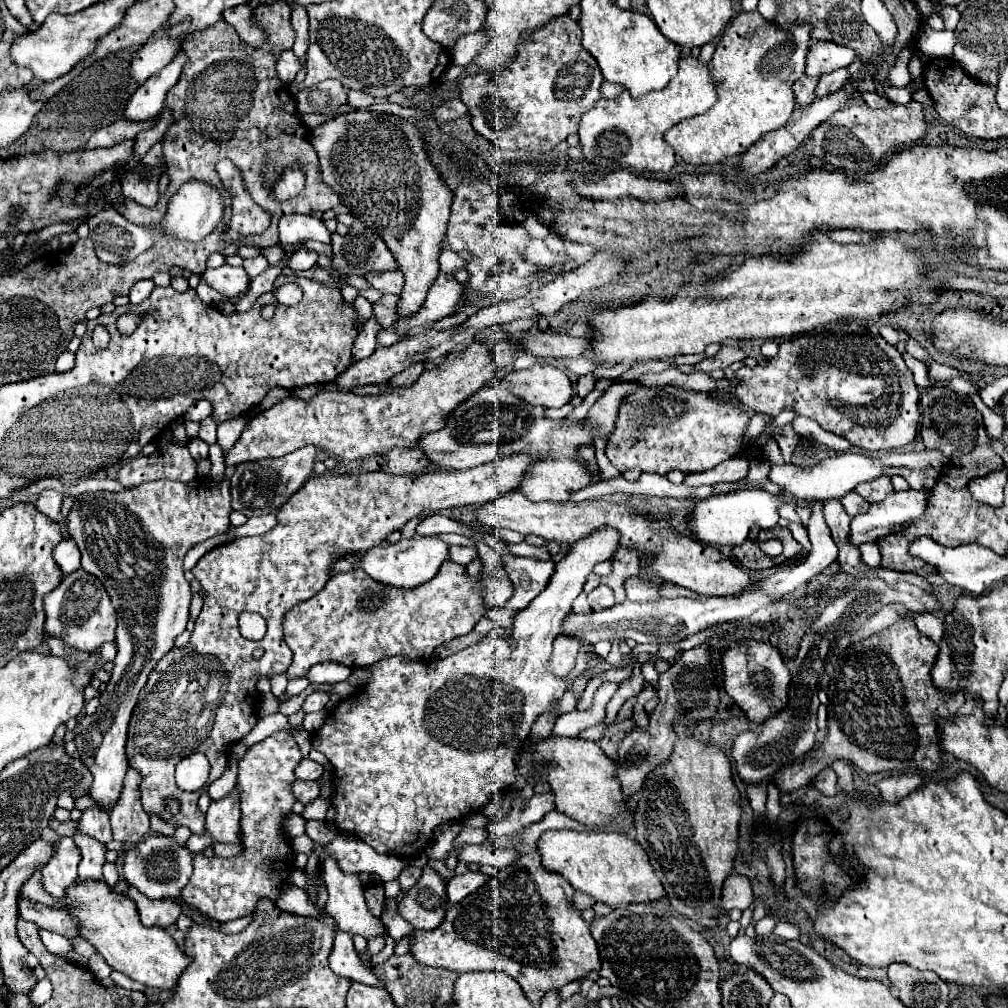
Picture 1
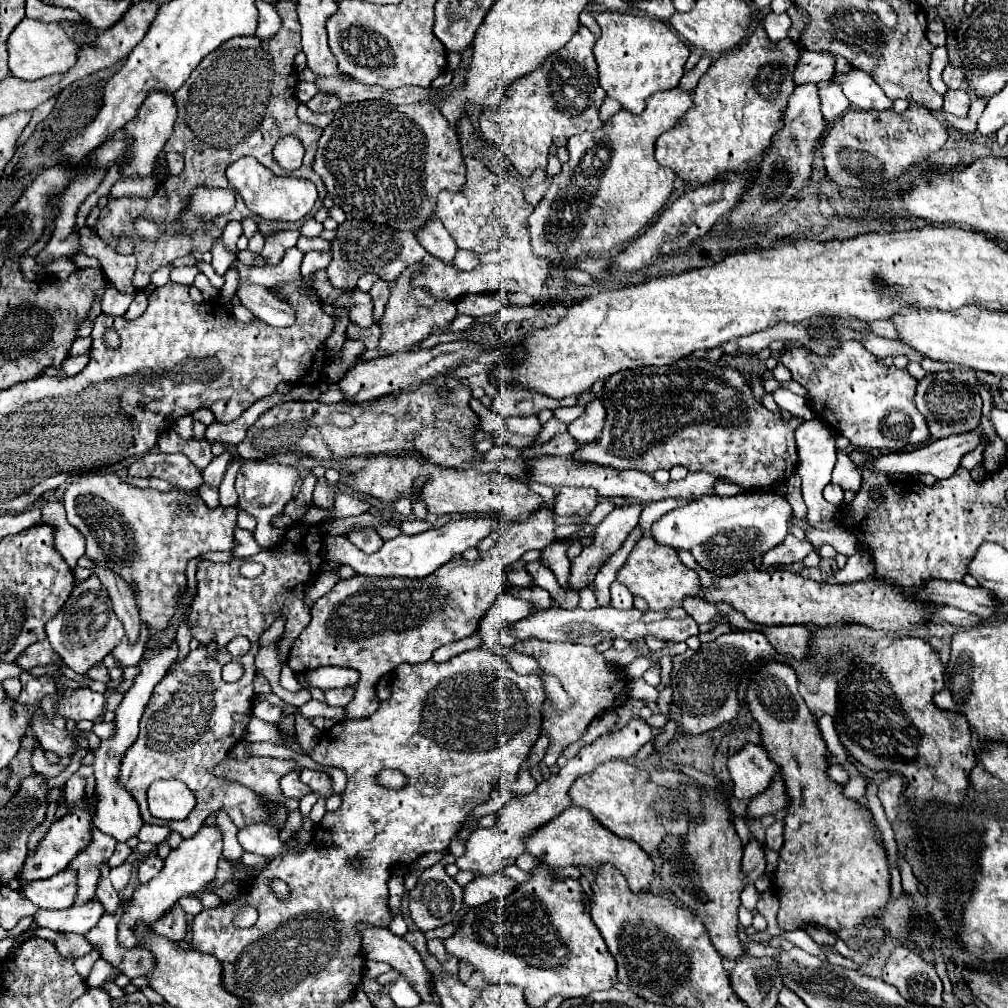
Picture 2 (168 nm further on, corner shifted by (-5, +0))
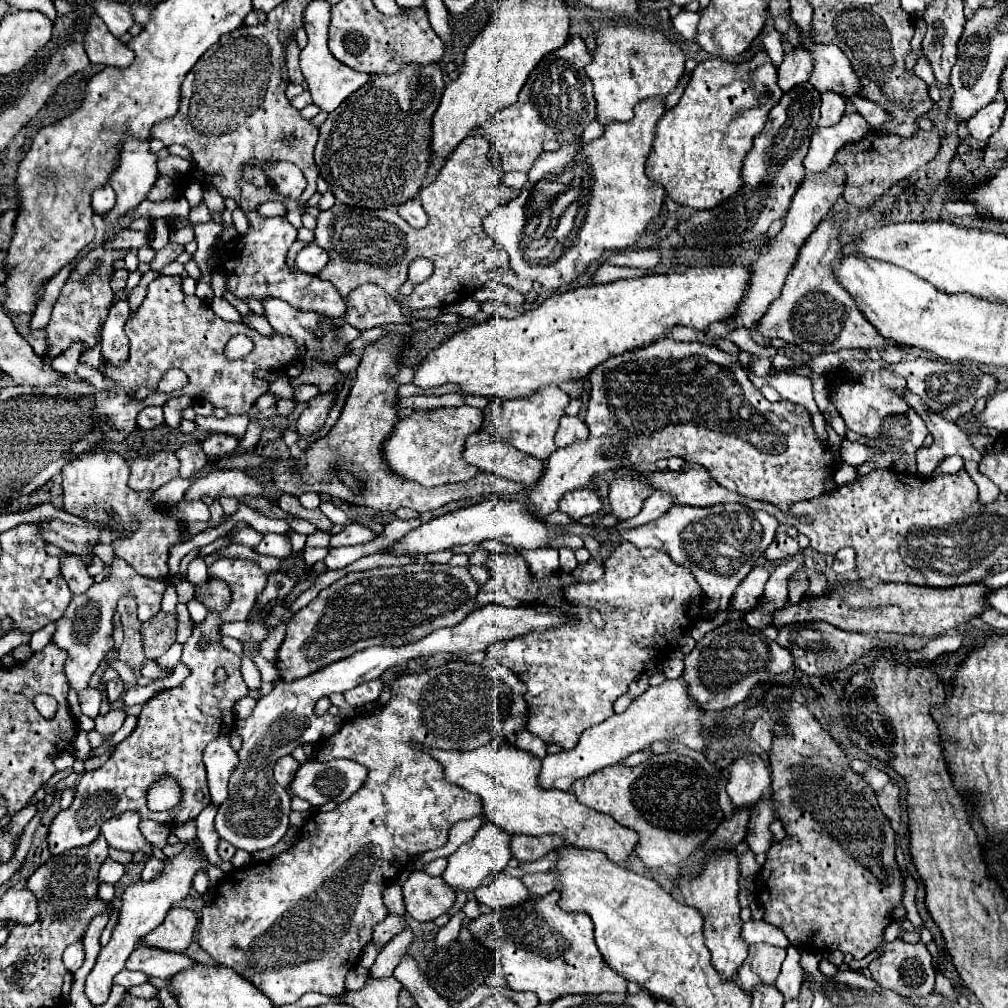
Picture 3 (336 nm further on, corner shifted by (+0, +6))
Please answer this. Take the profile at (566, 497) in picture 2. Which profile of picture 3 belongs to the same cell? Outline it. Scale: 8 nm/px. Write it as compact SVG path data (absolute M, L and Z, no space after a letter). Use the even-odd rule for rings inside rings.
M583 487L583 489L575 489L575 491L569 491L567 495L563 495L563 499L559 501L559 511L563 511L565 515L569 515L571 519L581 519L585 515L593 515L597 511L601 511L603 507L603 501L599 499L599 495L589 489L589 487Z

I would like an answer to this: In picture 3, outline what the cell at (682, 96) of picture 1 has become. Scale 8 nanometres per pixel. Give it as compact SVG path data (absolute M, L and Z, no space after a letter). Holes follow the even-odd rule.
M645 99L635 105L635 117L627 123L611 123L605 133L595 139L593 143L573 143L563 145L557 153L541 153L539 159L533 163L531 171L527 173L527 183L521 187L521 193L511 203L497 207L489 213L489 217L483 219L485 233L507 251L509 255L509 267L515 275L531 281L539 281L545 289L559 289L563 285L569 285L571 281L585 275L585 271L597 263L605 251L625 251L627 247L637 247L645 227L659 217L665 189L661 185L655 185L645 175L645 161L651 153L651 145L655 139L655 125L665 113L663 109L665 99ZM535 197L547 197L549 205L561 205L563 213L557 217L557 223L553 231L547 235L543 247L535 247L533 239L543 235L543 211L549 213L549 207L541 209L541 203L533 203Z

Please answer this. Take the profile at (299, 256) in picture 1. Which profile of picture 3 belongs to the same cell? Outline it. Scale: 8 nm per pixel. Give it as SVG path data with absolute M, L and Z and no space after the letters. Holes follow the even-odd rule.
M311 243L309 247L305 247L297 257L295 257L295 265L299 271L303 273L311 273L317 275L329 261L329 255L325 249L321 249L319 245Z

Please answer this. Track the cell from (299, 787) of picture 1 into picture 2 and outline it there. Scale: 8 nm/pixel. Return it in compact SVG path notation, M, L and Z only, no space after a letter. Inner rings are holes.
M298 771L284 775L284 777L280 779L280 787L282 787L282 793L284 793L286 797L294 797L294 799L300 799L300 797L304 797L304 795L308 795L308 793L312 791L312 789L308 789L308 785L304 785L304 783L300 781Z

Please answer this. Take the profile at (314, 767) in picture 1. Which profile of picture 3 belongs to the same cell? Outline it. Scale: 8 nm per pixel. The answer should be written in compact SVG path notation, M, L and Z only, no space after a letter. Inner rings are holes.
M337 759L337 761L327 761L327 763L319 763L319 761L307 761L303 763L297 773L295 779L291 781L291 785L287 787L287 791L295 797L301 797L305 801L309 801L313 807L321 807L327 801L335 801L335 803L343 803L347 801L355 791L359 791L367 779L367 767L355 763L355 761L345 761L345 759Z

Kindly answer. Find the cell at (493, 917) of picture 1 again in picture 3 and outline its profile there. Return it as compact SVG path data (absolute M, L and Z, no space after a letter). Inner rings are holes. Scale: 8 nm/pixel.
M553 891L543 899L481 915L471 923L471 933L479 943L497 949L509 987L533 991L541 1003L553 1003L565 995L627 993L627 979L611 971L595 947L591 919L563 911L557 901L559 895Z

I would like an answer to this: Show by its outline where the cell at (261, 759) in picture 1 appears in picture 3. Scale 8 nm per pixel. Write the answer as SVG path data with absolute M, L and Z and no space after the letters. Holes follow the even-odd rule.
M221 735L211 741L203 751L203 761L207 767L212 804L221 805L228 797L229 777L239 765L237 753L229 745L229 735Z

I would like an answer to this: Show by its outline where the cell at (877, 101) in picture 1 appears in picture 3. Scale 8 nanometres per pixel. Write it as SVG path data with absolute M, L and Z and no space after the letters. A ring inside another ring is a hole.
M799 29L799 39L813 57L813 71L809 83L819 91L833 91L845 97L855 97L859 93L859 77L855 75L849 59L835 45L817 45L803 39L803 31Z

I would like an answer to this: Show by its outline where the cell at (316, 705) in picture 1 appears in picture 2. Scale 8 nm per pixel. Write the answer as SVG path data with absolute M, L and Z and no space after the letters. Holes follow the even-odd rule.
M344 687L344 689L328 689L324 691L324 697L326 697L326 703L328 705L340 705L340 707L346 707L352 697L354 697L354 687Z

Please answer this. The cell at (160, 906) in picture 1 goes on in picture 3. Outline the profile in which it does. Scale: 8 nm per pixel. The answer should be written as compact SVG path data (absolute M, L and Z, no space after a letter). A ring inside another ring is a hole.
M171 907L165 921L149 935L143 935L141 941L147 947L183 953L193 941L195 927L197 927L197 915L191 909Z

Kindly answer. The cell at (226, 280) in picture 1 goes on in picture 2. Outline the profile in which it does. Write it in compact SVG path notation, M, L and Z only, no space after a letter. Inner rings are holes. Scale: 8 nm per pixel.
M240 281L236 289L236 297L244 307L248 307L260 321L272 325L272 327L288 327L296 321L294 311L290 309L288 303L272 295L266 287L262 285L252 285Z

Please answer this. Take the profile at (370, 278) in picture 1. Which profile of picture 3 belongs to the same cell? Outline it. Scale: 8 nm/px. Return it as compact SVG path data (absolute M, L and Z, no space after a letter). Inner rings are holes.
M361 285L347 295L343 323L365 331L385 323L405 323L401 307L375 285Z

